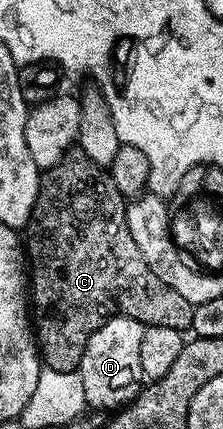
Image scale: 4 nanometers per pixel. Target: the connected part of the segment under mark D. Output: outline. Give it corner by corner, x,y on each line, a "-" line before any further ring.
118,315
104,321
89,336
79,372
83,379
83,391
80,396
85,398
86,406
90,410
117,411
137,398
143,388
139,367
139,342
143,340
144,330
145,326
135,319

